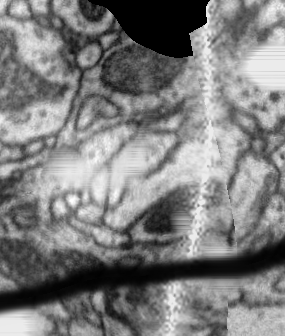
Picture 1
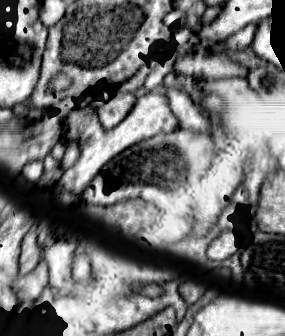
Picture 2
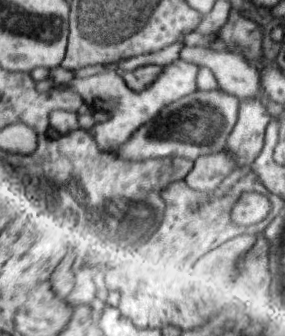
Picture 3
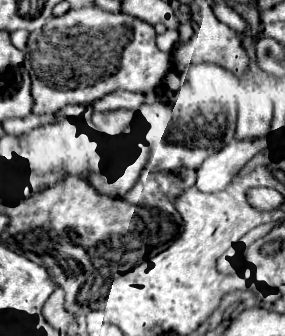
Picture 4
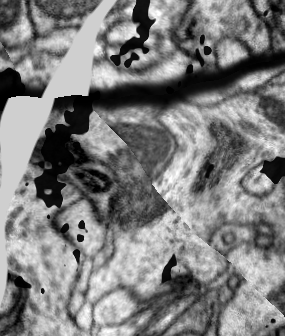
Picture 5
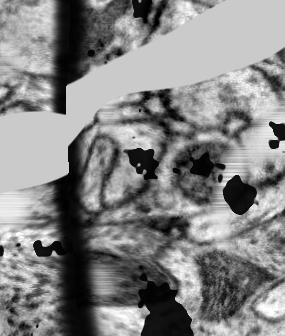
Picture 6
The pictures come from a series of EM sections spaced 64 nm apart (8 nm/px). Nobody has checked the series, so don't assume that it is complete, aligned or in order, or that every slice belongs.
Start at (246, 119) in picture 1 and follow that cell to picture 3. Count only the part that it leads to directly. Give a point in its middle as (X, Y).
(207, 80)

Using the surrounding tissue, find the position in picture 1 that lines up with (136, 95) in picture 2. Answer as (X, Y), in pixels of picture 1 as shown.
(181, 134)

